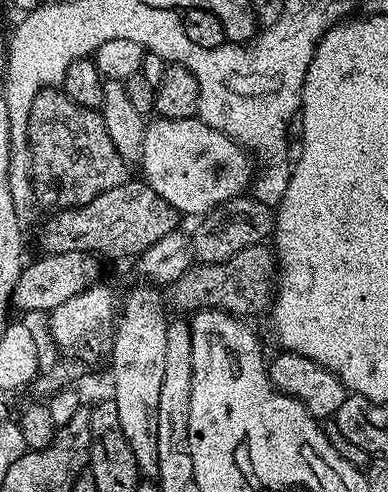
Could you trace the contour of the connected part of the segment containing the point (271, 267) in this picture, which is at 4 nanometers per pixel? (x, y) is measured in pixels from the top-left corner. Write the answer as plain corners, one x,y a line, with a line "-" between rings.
270,245
241,248
237,256
229,256
229,260
224,262
192,265
171,283
169,302
179,310
191,306
200,310
223,310
232,316
247,316
247,313
266,315
273,305
273,283
276,278
277,259

